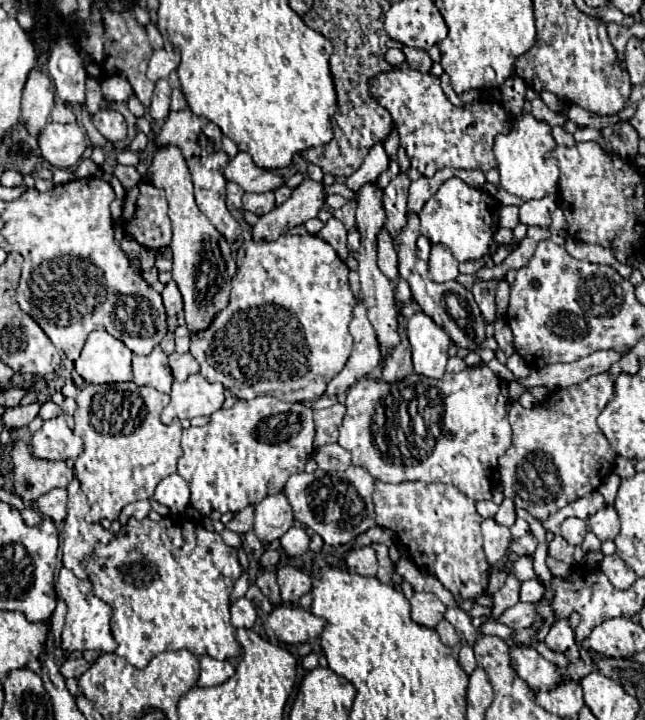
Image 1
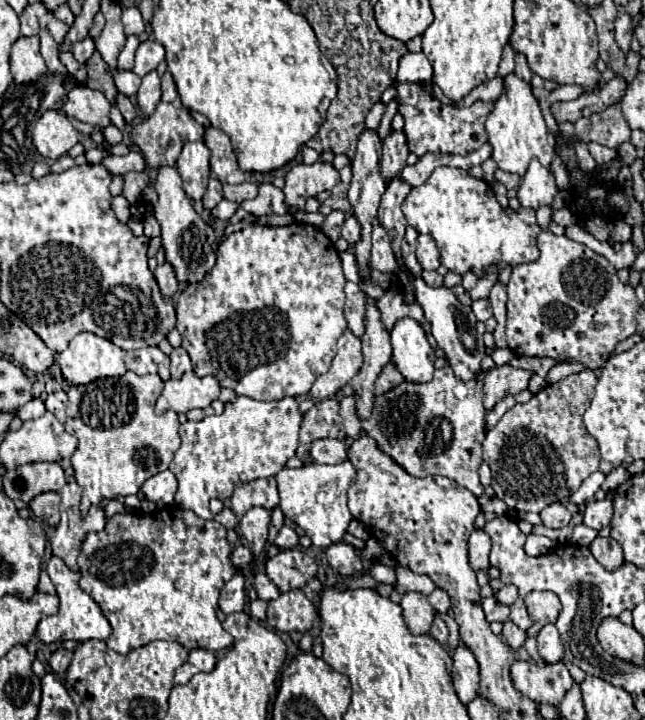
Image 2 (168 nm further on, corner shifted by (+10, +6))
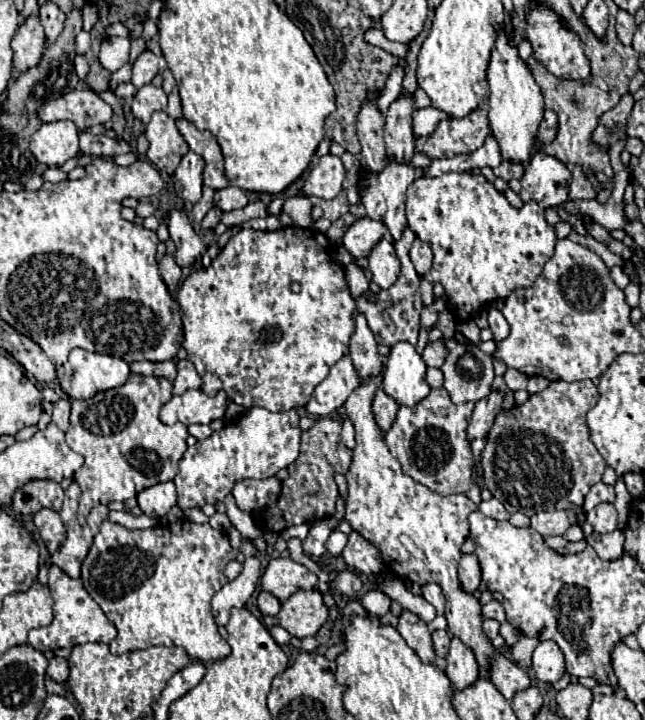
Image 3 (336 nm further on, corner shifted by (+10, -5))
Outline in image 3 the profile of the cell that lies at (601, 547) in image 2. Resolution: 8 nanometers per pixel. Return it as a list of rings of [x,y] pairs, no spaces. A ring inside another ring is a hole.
[[[613,531],[613,533],[605,533],[605,535],[597,535],[593,533],[587,543],[595,549],[595,553],[603,559],[603,561],[615,561],[615,559],[621,559],[623,555],[623,541],[625,541],[625,535],[623,531]]]

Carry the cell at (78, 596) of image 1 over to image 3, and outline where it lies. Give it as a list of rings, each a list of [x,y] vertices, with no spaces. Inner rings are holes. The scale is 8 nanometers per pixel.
[[[51,565],[49,591],[51,591],[51,597],[55,601],[55,605],[53,605],[55,619],[47,627],[29,631],[29,645],[33,645],[37,651],[55,651],[61,647],[73,649],[81,643],[105,643],[105,645],[109,645],[117,637],[115,627],[107,621],[101,607],[97,607],[97,603],[83,589],[81,579],[69,579],[57,565]]]

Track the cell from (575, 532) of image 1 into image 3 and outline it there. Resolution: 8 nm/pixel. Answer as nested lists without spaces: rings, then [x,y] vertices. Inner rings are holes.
[[[547,511],[531,517],[531,527],[541,533],[543,537],[555,537],[565,535],[565,531],[571,527],[565,511]]]

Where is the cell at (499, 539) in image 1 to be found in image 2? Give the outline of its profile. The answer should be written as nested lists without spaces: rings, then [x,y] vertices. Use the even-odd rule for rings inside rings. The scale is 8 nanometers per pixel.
[[[473,530],[473,534],[469,536],[469,564],[475,572],[485,570],[489,566],[489,550],[489,536],[483,530]]]

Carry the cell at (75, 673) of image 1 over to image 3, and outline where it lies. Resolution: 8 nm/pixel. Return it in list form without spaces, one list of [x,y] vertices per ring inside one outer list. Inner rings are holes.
[[[53,657],[53,659],[49,661],[47,675],[49,675],[53,681],[57,681],[57,683],[65,683],[67,677],[69,677],[69,663],[67,663],[67,659]]]

